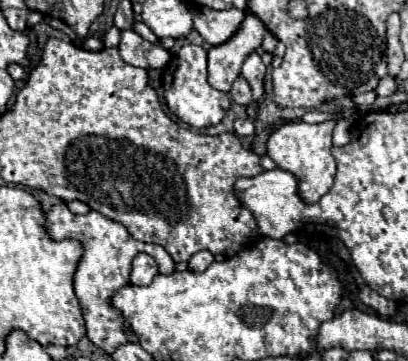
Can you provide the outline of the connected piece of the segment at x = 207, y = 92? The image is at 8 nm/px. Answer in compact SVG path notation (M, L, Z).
M186 44L174 56L172 64L174 64L172 84L170 84L170 88L164 90L164 100L166 100L168 110L192 128L206 128L206 126L220 124L230 110L230 96L208 84L208 80L206 80L206 50L202 46Z

